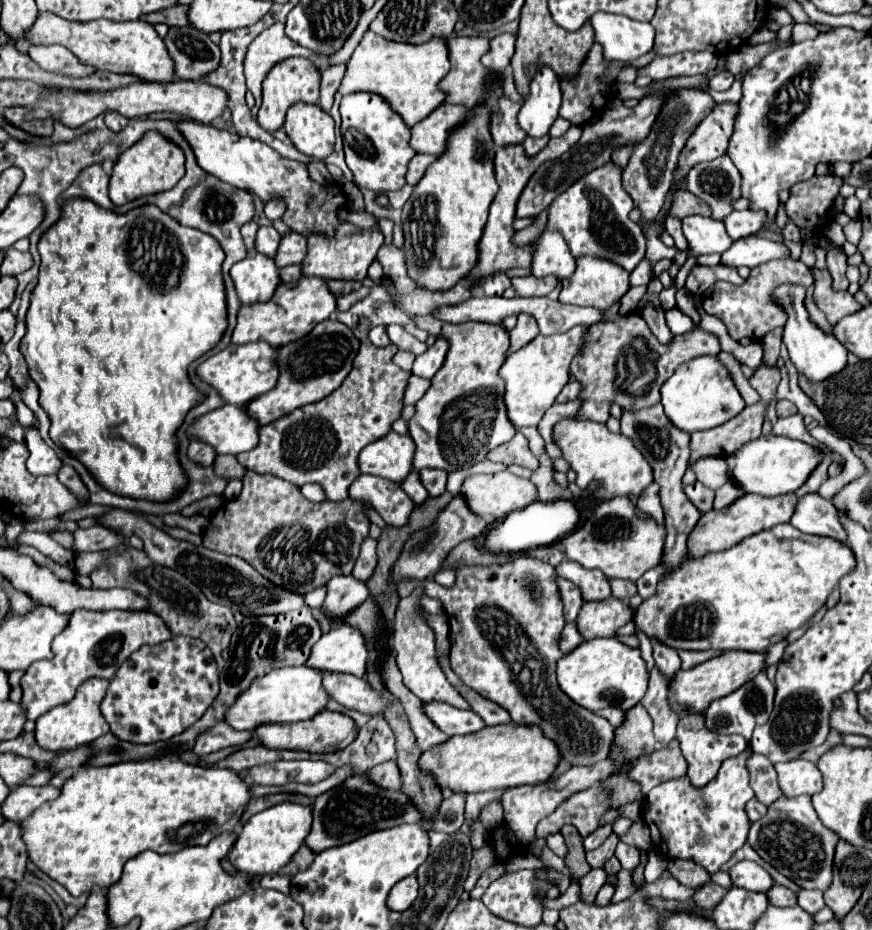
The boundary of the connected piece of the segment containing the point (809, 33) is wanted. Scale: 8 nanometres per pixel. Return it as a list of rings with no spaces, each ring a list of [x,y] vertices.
[[[795,24],[793,26],[793,34],[791,34],[791,42],[803,42],[809,38],[815,38],[819,32],[811,26],[811,24]]]

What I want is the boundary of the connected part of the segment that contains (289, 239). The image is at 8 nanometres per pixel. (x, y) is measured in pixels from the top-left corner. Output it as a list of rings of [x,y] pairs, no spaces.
[[[287,232],[277,248],[275,254],[275,264],[279,268],[289,266],[289,264],[301,264],[305,258],[305,246],[307,246],[307,238],[295,232]]]

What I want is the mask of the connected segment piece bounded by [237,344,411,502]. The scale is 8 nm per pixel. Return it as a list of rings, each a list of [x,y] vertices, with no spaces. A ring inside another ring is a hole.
[[[361,344],[353,370],[333,394],[285,416],[285,448],[281,420],[265,424],[259,428],[259,446],[241,452],[237,456],[239,464],[253,466],[259,474],[269,472],[295,486],[319,482],[329,500],[345,500],[349,496],[349,486],[361,474],[357,466],[359,452],[367,444],[383,438],[391,430],[391,424],[401,418],[403,394],[411,372],[393,364],[395,352],[395,344],[389,344],[387,348]]]

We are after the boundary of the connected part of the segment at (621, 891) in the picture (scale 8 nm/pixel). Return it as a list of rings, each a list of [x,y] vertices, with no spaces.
[[[621,869],[617,874],[618,883],[615,887],[611,903],[620,902],[625,898],[628,898],[638,889],[633,885],[631,877],[631,872],[625,869]]]

